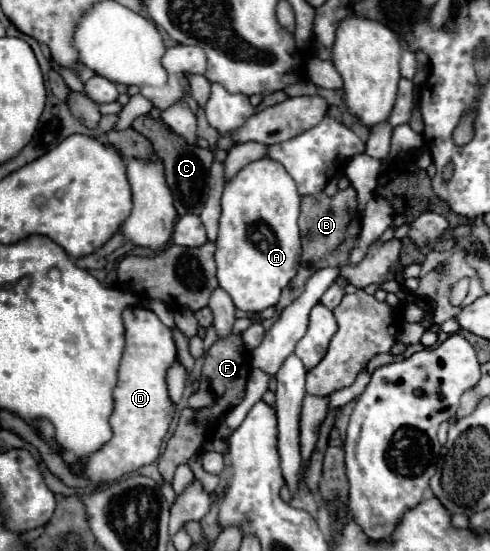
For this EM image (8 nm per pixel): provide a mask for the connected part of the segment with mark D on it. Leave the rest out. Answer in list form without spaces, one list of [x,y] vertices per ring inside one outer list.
[[[138,305],[126,307],[122,319],[126,327],[126,349],[120,361],[118,385],[114,389],[116,407],[110,417],[114,437],[98,453],[94,453],[94,457],[90,457],[86,469],[72,465],[74,473],[90,479],[94,485],[110,483],[124,473],[136,471],[142,465],[156,461],[160,455],[162,439],[168,433],[176,413],[176,403],[170,399],[166,383],[168,369],[178,357],[172,331],[160,323],[154,311],[142,309]]]

